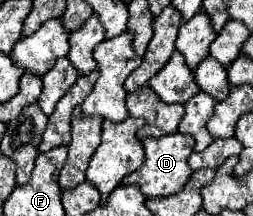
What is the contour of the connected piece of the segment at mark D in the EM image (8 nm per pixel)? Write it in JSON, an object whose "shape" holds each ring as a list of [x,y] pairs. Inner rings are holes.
{"shape":[[[175,132],[175,134],[167,134],[167,136],[161,136],[161,138],[145,138],[143,140],[143,146],[145,146],[145,162],[139,170],[135,170],[133,174],[129,174],[123,184],[137,184],[143,190],[157,190],[157,192],[143,192],[147,198],[155,198],[155,196],[171,196],[175,192],[179,192],[189,176],[191,176],[191,168],[187,164],[187,158],[191,156],[193,152],[193,146],[195,146],[195,140],[187,134],[181,134],[181,132]]]}

